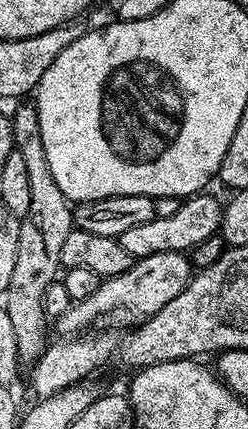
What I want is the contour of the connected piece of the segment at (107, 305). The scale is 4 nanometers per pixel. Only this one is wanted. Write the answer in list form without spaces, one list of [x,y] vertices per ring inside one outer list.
[[[181,251],[153,253],[153,257],[136,259],[132,267],[125,269],[125,273],[102,280],[93,297],[85,297],[85,301],[80,303],[72,302],[68,312],[54,320],[54,330],[56,327],[63,334],[60,336],[74,337],[94,328],[91,326],[102,315],[115,323],[131,323],[130,325],[143,323],[149,317],[153,317],[153,313],[165,309],[165,305],[169,305],[169,301],[173,301],[173,297],[177,297],[177,293],[184,291],[190,283],[193,268],[187,259],[190,258]]]

